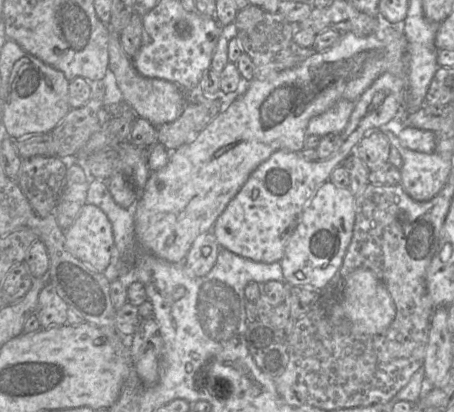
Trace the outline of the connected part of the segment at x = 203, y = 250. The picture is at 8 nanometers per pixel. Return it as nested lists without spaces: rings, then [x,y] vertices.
[[[212,232],[199,235],[189,249],[183,265],[190,277],[207,275],[216,263],[220,245]]]

